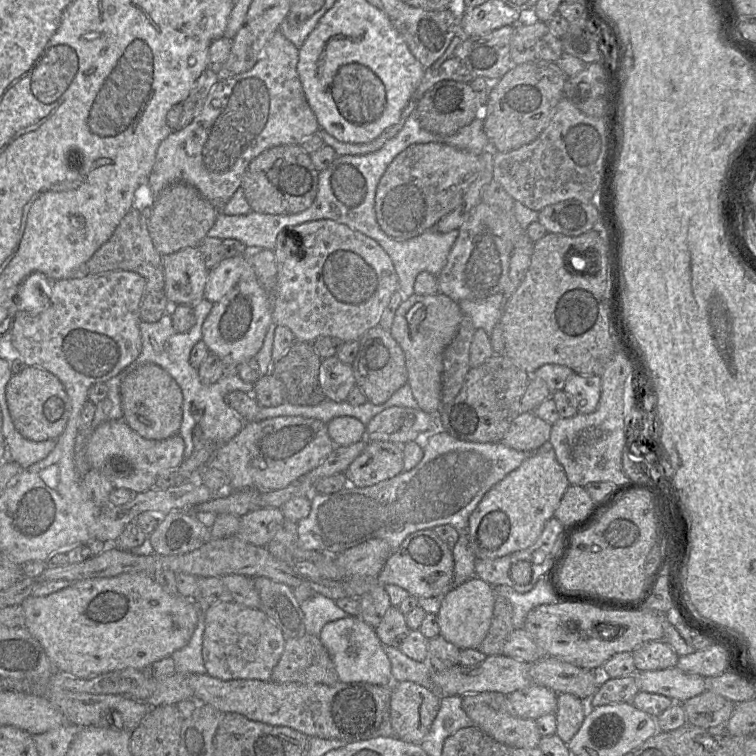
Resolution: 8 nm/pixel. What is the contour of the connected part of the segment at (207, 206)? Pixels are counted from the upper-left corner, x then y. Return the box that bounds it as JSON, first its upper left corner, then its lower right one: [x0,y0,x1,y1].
[148,182,219,256]

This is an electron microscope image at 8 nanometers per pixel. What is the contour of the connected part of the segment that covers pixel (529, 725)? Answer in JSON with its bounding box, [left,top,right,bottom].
[462,692,542,748]

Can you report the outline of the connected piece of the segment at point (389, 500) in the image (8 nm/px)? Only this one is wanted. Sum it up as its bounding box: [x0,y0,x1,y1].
[297,429,533,556]

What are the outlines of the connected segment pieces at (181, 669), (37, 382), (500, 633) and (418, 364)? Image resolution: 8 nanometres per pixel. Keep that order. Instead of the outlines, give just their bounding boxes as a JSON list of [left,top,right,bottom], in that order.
[[171,607,207,675],[6,366,71,442],[478,595,514,656],[389,293,462,415]]

